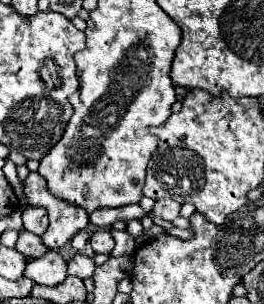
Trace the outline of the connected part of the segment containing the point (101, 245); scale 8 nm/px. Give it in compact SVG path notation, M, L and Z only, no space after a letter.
M100 230L100 232L92 234L90 244L92 244L92 250L94 250L96 254L110 254L112 248L114 248L114 238L112 238L110 232Z

